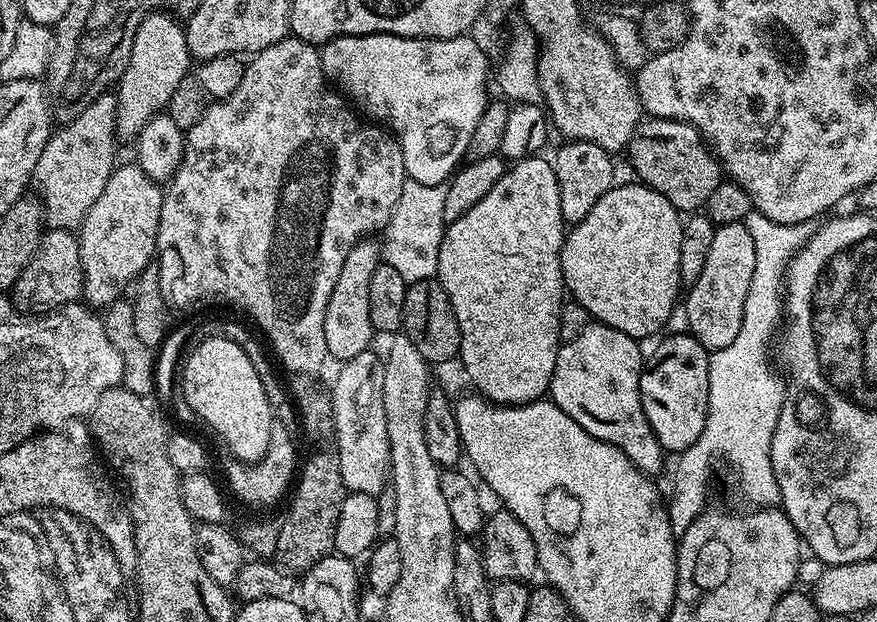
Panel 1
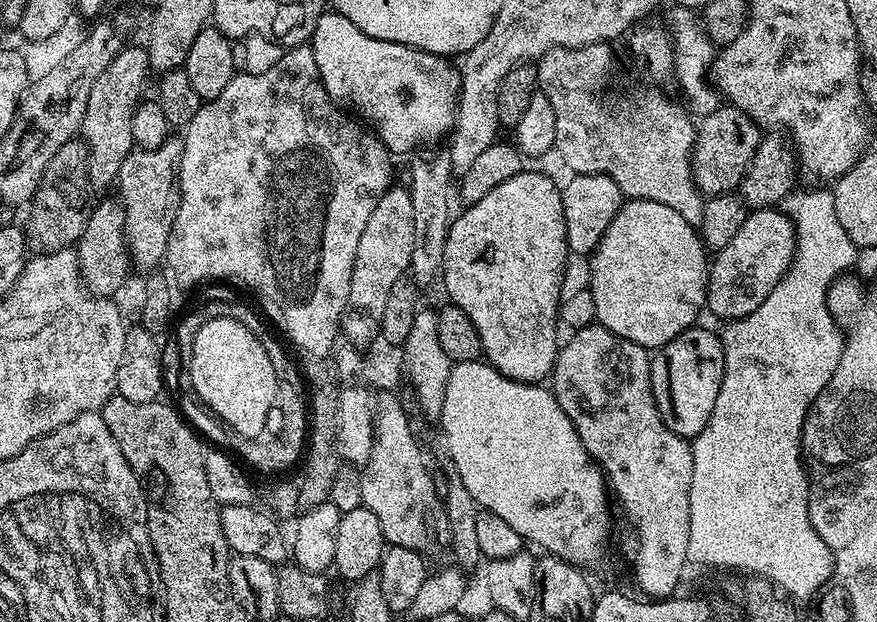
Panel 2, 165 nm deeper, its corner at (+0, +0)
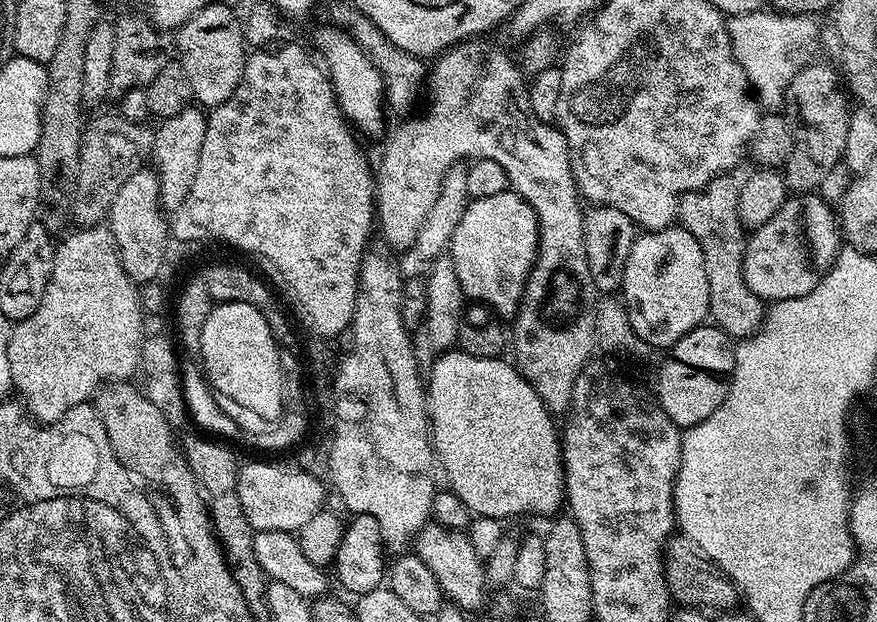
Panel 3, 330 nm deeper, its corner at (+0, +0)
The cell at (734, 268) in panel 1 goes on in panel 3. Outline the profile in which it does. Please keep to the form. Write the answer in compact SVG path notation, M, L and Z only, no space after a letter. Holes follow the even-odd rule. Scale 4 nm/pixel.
M792 194L782 206L782 210L778 210L778 214L774 214L774 218L770 218L770 222L766 222L766 226L755 229L747 237L744 245L744 261L742 262L742 274L746 286L755 296L760 297L765 302L775 302L777 300L789 300L790 298L802 298L806 294L810 294L810 290L814 290L814 286L818 286L818 282L828 271L829 267L836 263L836 256L840 253L842 247L842 229L838 223L837 213L834 211L833 205L825 200L819 194Z

